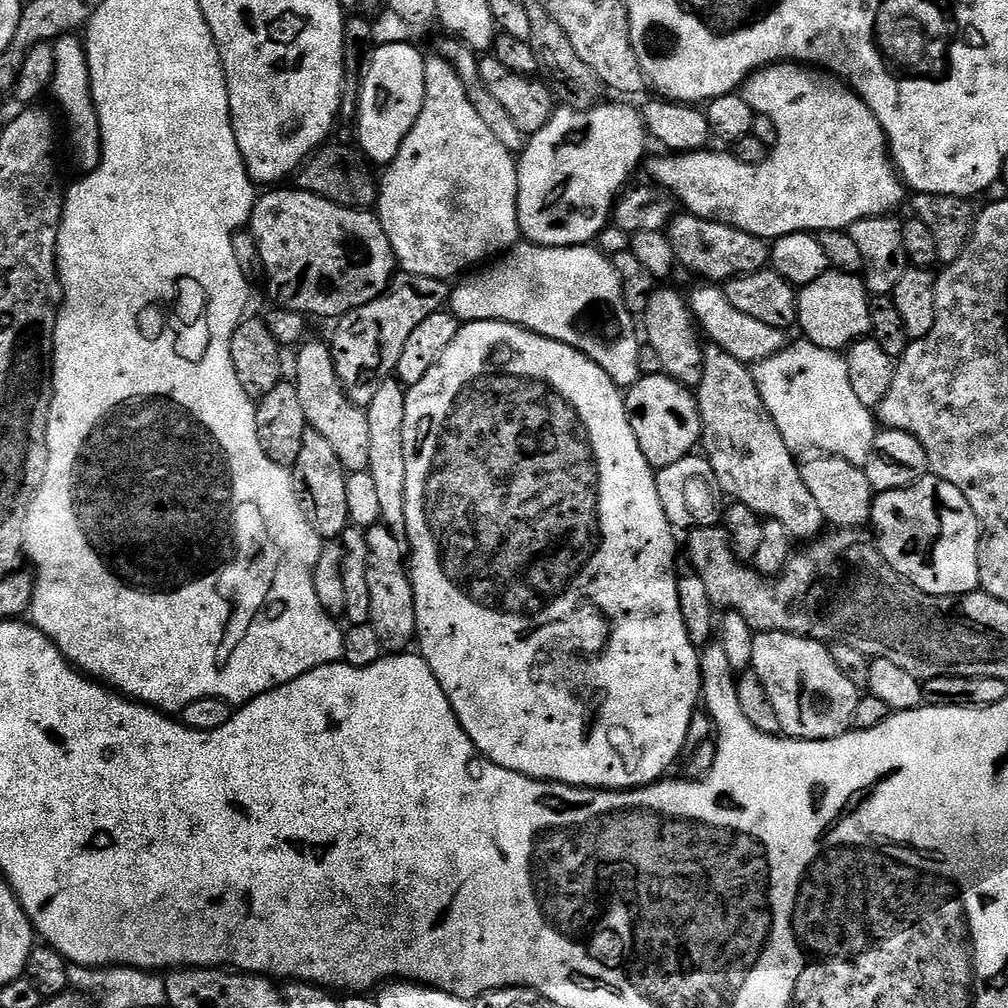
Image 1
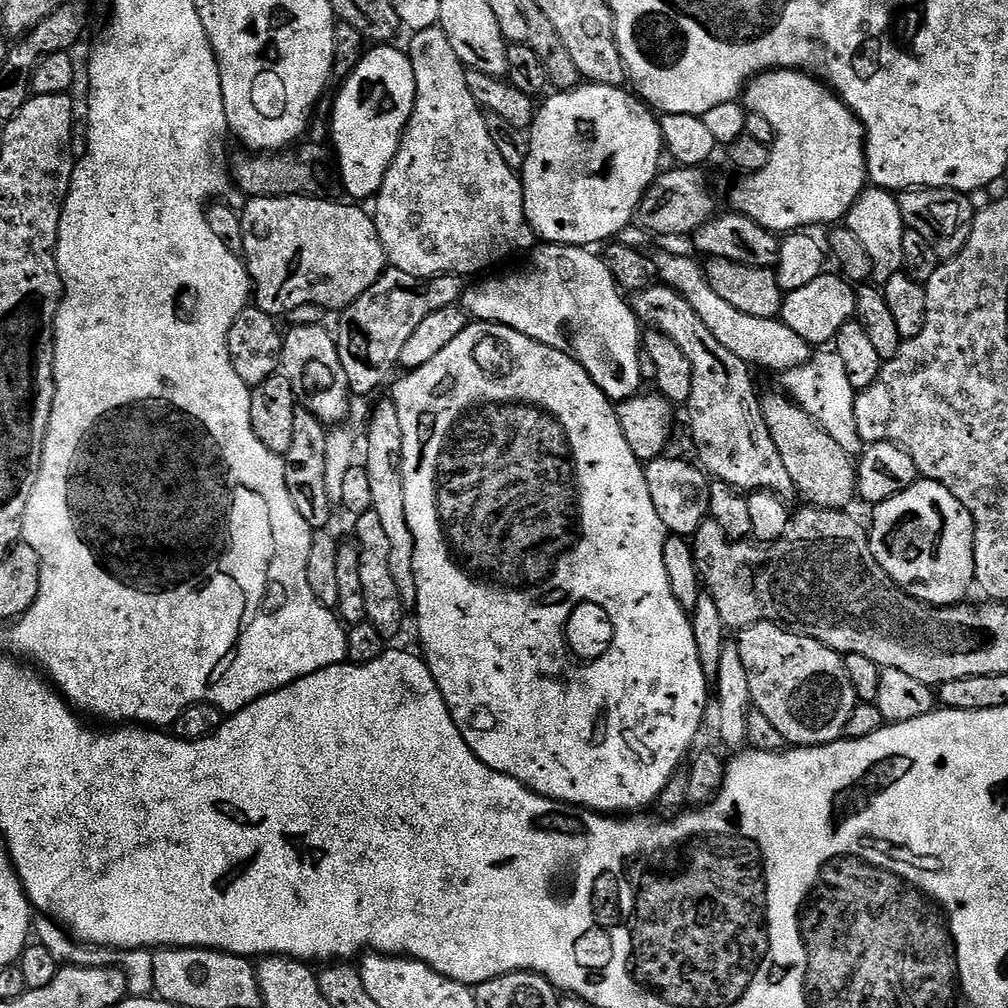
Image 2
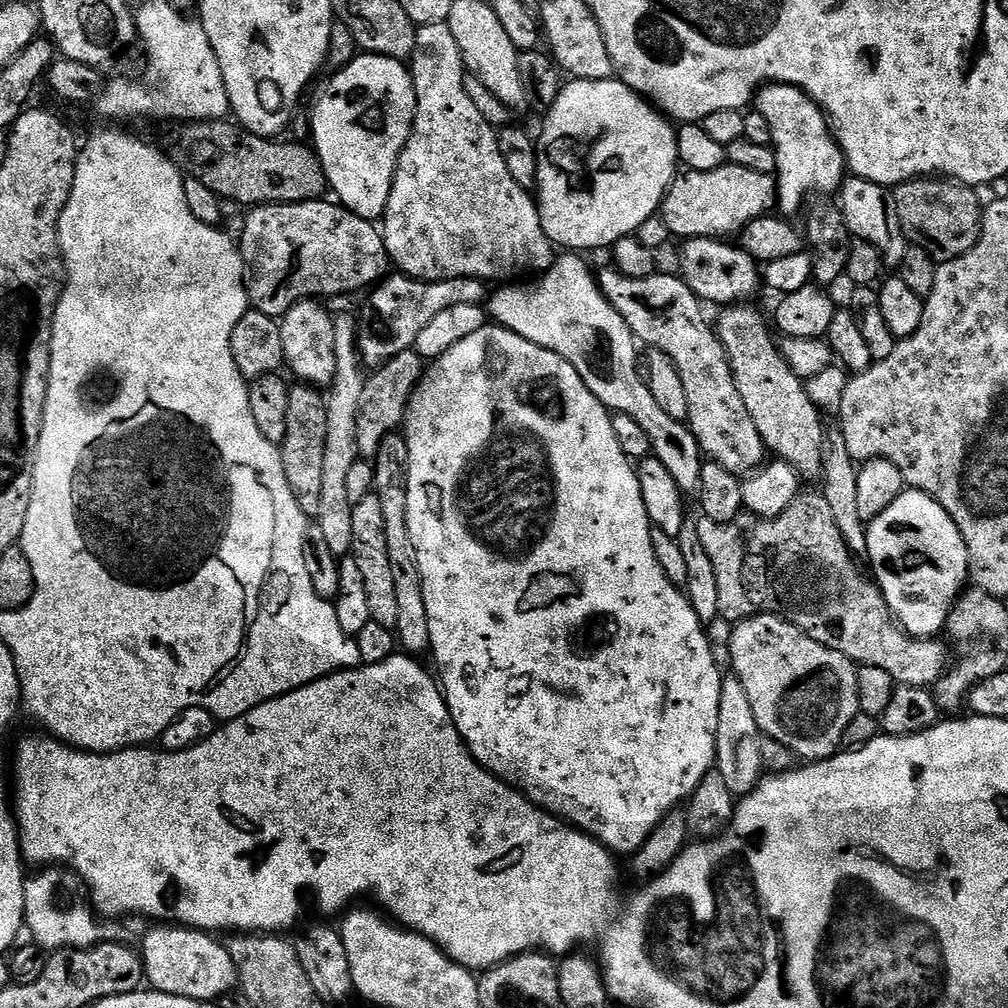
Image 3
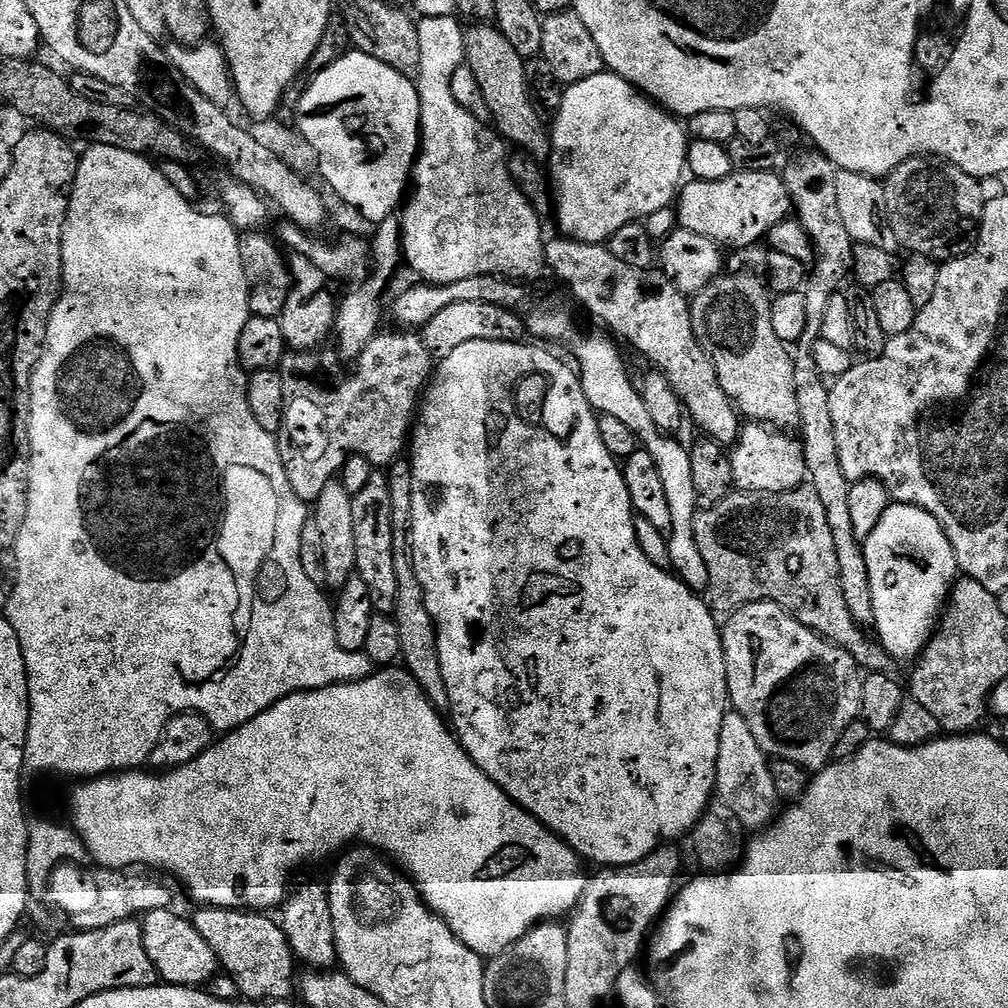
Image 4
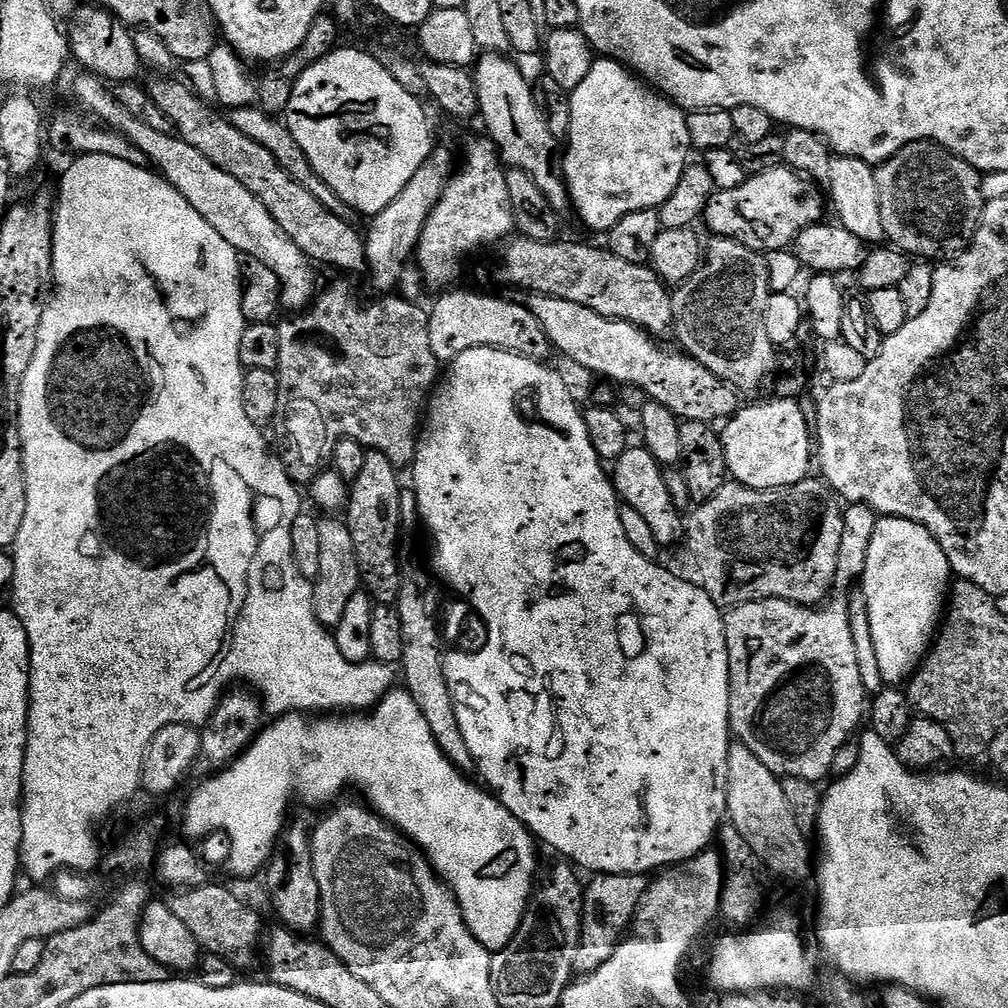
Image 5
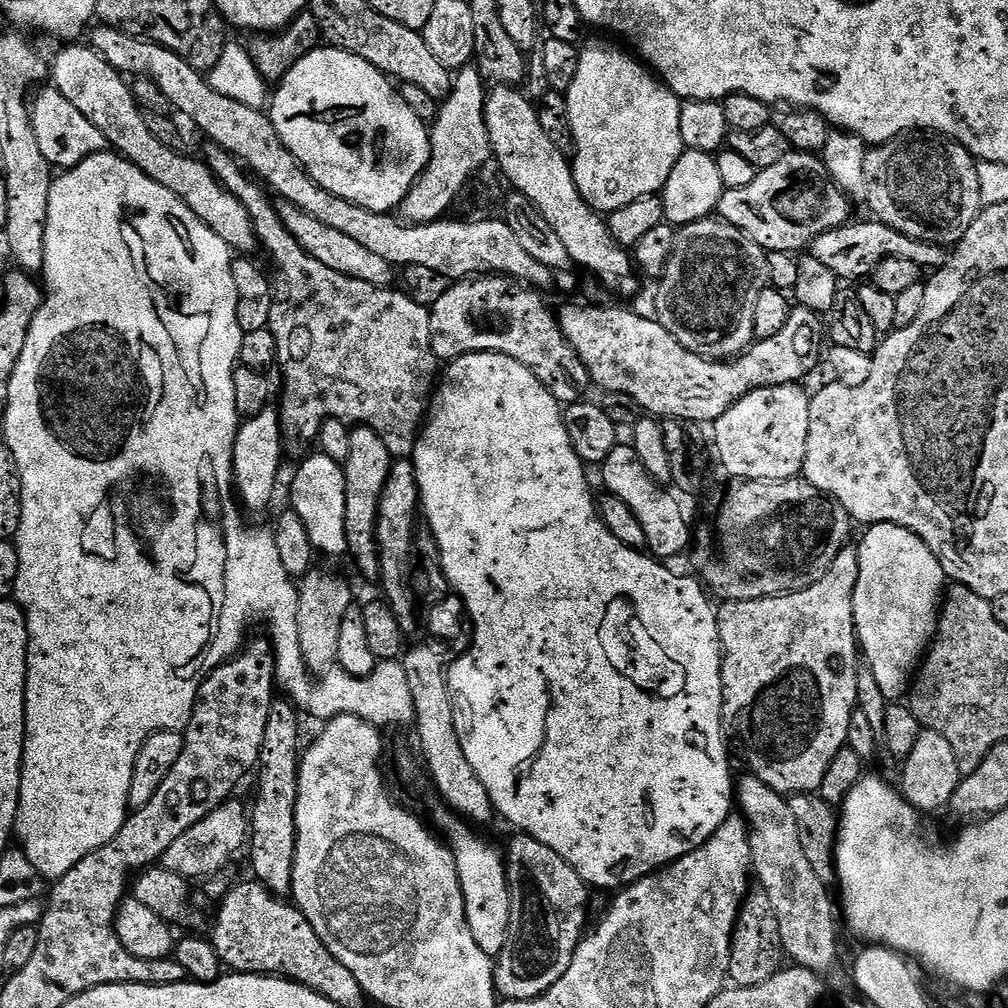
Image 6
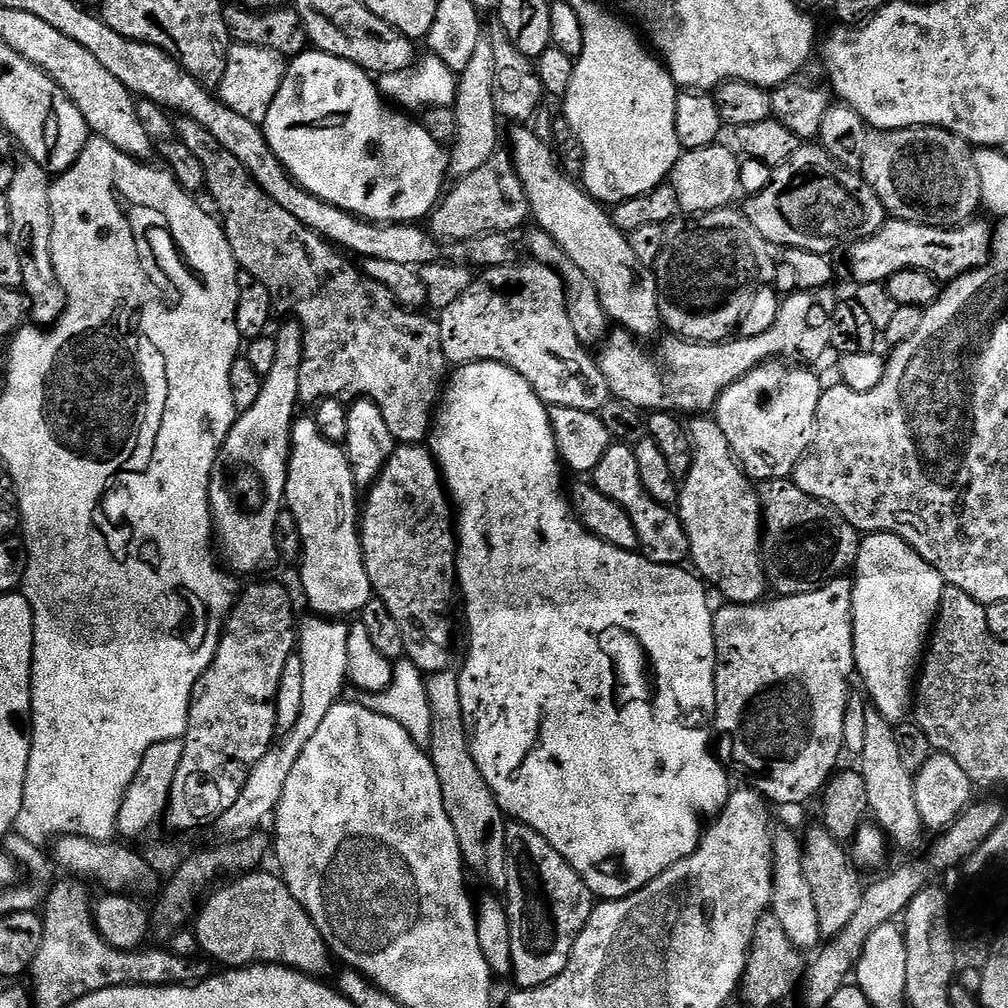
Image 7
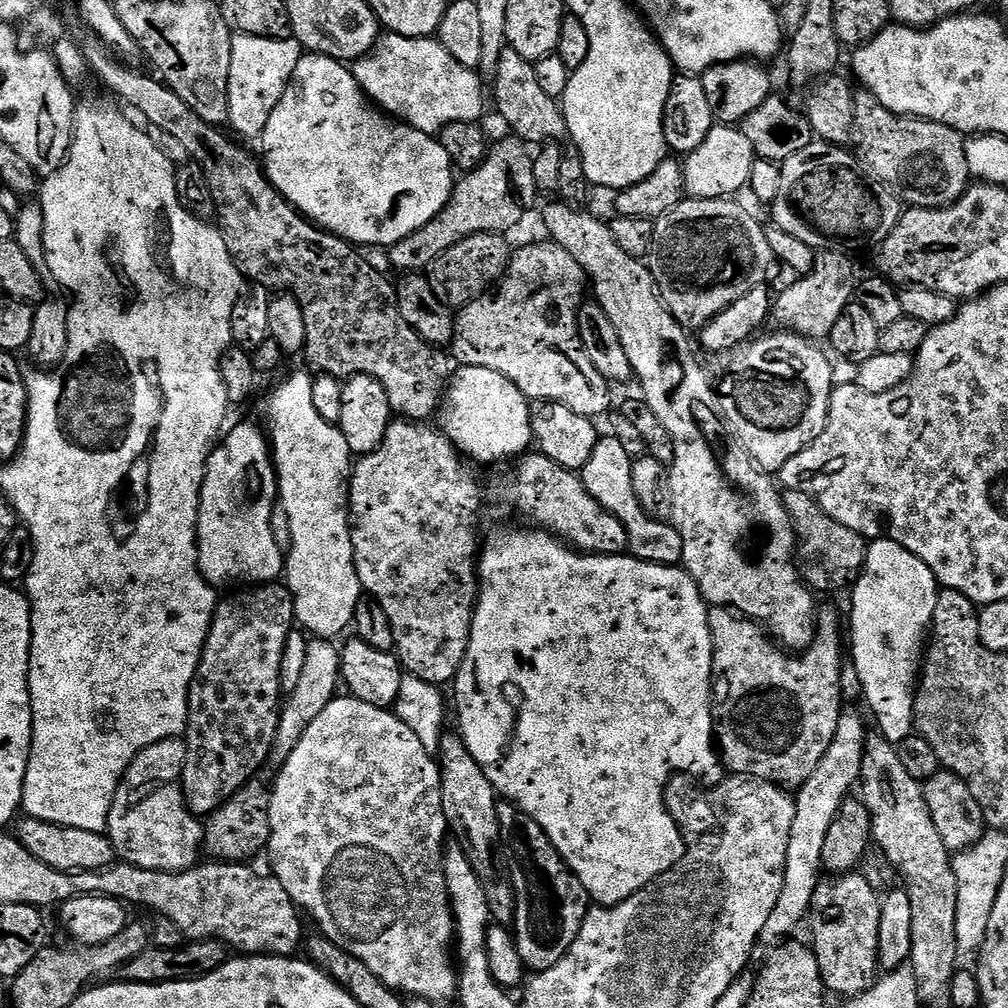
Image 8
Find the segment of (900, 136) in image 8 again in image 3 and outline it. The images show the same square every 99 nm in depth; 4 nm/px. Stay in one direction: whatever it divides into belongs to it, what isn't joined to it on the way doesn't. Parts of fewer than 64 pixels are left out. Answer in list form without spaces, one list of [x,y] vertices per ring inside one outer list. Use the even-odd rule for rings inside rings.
[[[917,178],[895,185],[892,197],[905,238],[924,248],[933,260],[953,260],[978,242],[982,209],[975,187],[947,178]]]

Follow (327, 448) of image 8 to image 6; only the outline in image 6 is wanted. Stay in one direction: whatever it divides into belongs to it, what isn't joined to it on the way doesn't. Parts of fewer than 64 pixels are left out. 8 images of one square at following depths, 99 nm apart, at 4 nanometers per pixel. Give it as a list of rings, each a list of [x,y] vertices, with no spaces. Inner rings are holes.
[[[308,454],[299,461],[300,469],[292,480],[291,507],[301,516],[309,531],[310,542],[317,553],[328,556],[344,556],[346,542],[346,478],[344,469],[334,458],[323,454]]]

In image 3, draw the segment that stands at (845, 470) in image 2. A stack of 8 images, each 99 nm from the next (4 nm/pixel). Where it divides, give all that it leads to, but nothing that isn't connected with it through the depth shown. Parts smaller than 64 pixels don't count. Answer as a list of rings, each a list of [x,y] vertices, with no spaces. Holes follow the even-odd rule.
[[[737,302],[725,307],[724,312],[717,320],[714,320],[716,336],[719,338],[732,367],[732,373],[736,376],[738,394],[742,394],[742,402],[746,402],[746,410],[750,410],[750,418],[754,418],[754,426],[758,426],[758,434],[762,434],[762,442],[765,449],[775,459],[785,460],[796,471],[797,476],[819,477],[824,470],[824,446],[826,443],[826,427],[820,422],[821,409],[810,398],[805,381],[790,370],[790,366],[780,355],[780,345],[773,329],[764,325],[764,316],[748,302]]]

